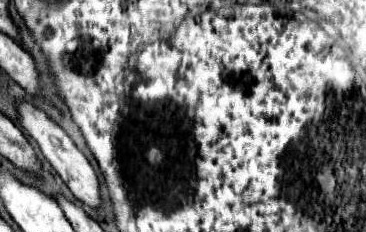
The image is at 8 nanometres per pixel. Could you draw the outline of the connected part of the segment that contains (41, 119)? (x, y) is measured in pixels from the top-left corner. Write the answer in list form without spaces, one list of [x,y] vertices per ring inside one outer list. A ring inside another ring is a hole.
[[[18,102],[18,112],[20,112],[20,120],[22,120],[26,132],[40,144],[42,154],[54,166],[54,170],[60,174],[60,178],[70,188],[70,192],[74,194],[74,198],[80,200],[82,204],[88,204],[90,208],[98,210],[100,204],[102,204],[100,182],[98,182],[98,176],[96,176],[94,168],[86,160],[86,156],[76,148],[76,144],[68,138],[68,134],[58,124],[54,124],[40,108],[36,108],[32,104],[26,104],[26,102]]]

